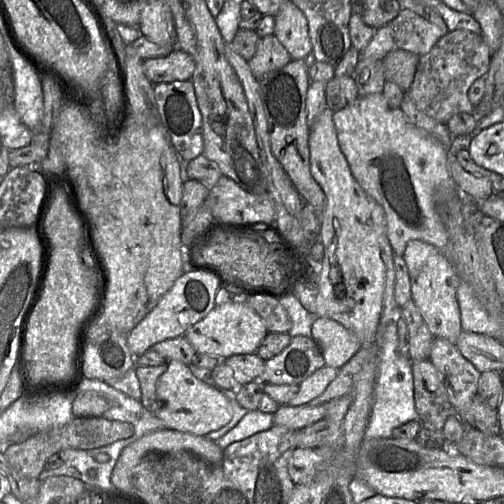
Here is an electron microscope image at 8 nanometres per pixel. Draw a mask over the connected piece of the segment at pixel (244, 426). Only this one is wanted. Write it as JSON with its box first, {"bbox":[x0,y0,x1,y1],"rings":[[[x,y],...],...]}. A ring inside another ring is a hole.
{"bbox":[214,410,274,449],"rings":[[[259,410],[248,411],[234,428],[214,442],[221,449],[225,449],[232,443],[246,439],[258,432],[268,430],[273,426],[273,418],[274,414],[271,413],[263,413]]]}

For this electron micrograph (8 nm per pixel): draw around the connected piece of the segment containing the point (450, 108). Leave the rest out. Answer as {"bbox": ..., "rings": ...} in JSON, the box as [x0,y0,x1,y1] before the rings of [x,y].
{"bbox":[408,29,491,124],"rings":[[[462,29],[448,31],[427,54],[420,57],[408,94],[420,111],[446,124],[457,113],[473,114],[468,90],[475,80],[487,74],[490,65],[491,52],[482,34]]]}

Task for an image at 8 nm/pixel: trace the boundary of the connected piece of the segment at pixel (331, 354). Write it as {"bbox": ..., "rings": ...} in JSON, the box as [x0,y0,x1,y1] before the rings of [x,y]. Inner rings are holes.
{"bbox":[311,317,361,370],"rings":[[[327,317],[314,318],[311,337],[321,350],[325,366],[338,370],[361,348],[360,341],[353,333]]]}

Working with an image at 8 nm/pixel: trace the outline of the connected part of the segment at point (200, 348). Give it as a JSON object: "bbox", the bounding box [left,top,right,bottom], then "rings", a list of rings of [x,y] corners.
{"bbox":[184,301,267,360],"rings":[[[239,301],[214,306],[184,336],[196,352],[224,360],[233,355],[254,354],[266,334],[267,329],[261,317],[245,301]]]}

